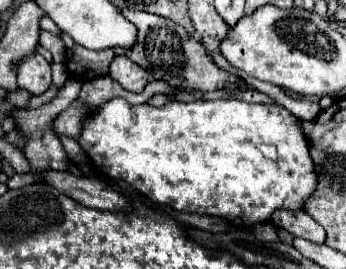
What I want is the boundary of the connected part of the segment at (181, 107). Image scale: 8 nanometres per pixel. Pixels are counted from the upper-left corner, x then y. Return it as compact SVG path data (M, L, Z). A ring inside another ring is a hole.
M113 98L91 112L91 116L83 124L83 134L77 142L81 144L81 148L89 154L93 164L107 178L125 180L129 186L133 186L135 190L139 190L141 194L145 194L153 202L167 204L173 210L227 218L237 226L253 226L257 222L267 222L267 220L271 220L271 214L275 210L303 210L305 200L317 188L317 170L315 170L315 164L311 160L311 154L309 154L309 142L307 142L307 136L303 134L301 120L295 118L287 108L283 108L279 104L251 104L251 102L243 102L243 100L193 100L193 102L171 100L169 104L165 104L161 108L153 108L149 104L131 106L129 102L125 102L121 98Z

